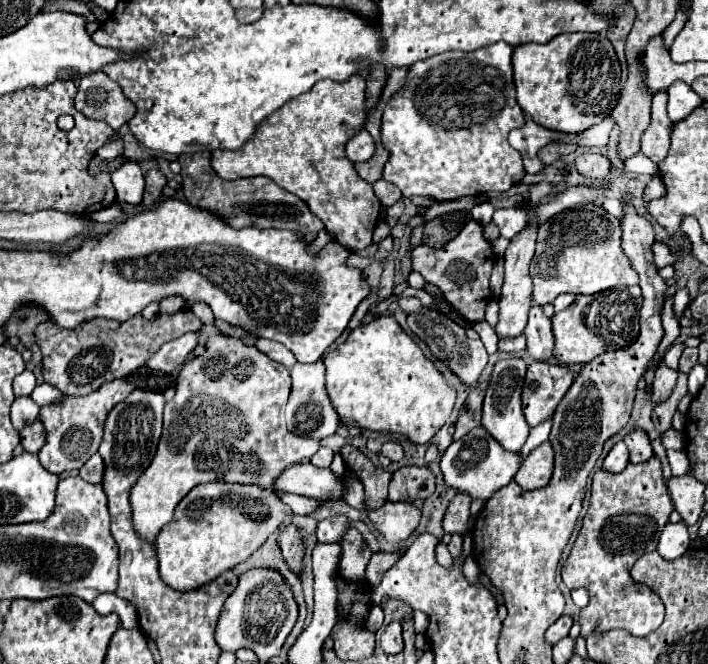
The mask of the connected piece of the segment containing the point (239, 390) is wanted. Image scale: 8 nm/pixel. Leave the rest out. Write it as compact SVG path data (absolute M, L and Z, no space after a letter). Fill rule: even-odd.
M217 335L207 339L207 351L201 357L187 361L181 367L177 379L177 393L165 405L163 435L157 453L137 483L131 487L129 503L133 509L133 529L147 541L155 543L161 527L173 519L177 503L199 483L209 481L235 481L253 483L269 491L273 489L273 477L293 463L309 459L317 449L319 441L301 439L289 433L285 425L285 405L291 391L291 377L285 365L269 359L257 347L245 347L239 341Z

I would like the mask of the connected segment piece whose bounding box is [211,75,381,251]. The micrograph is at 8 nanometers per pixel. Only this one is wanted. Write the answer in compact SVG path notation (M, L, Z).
M361 75L349 77L349 81L317 81L309 93L303 93L301 97L291 99L285 103L277 113L269 115L259 127L257 133L243 145L243 149L237 151L215 151L213 153L213 169L221 179L241 179L241 177L257 177L265 175L273 179L279 187L295 193L301 197L309 209L323 221L327 233L343 245L349 251L359 251L369 247L371 235L381 211L381 203L377 201L373 187L363 181L357 171L353 169L353 163L345 157L345 143L361 131L365 125L365 79Z

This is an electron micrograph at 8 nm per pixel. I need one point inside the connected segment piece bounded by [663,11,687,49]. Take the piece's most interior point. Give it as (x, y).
(672, 31)

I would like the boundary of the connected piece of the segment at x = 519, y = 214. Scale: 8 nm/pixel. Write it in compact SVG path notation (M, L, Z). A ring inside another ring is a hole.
M495 209L491 223L499 227L501 237L513 237L527 225L529 209Z

